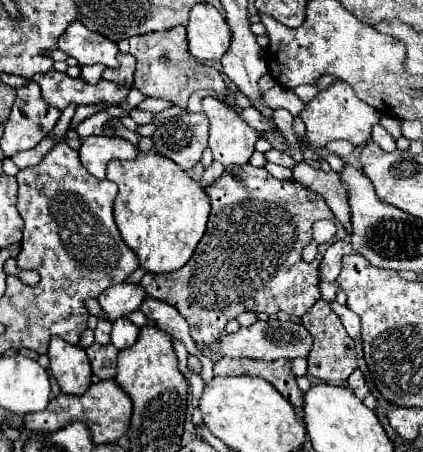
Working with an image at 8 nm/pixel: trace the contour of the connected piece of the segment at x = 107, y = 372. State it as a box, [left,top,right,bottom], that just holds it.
[86,344,118,380]

